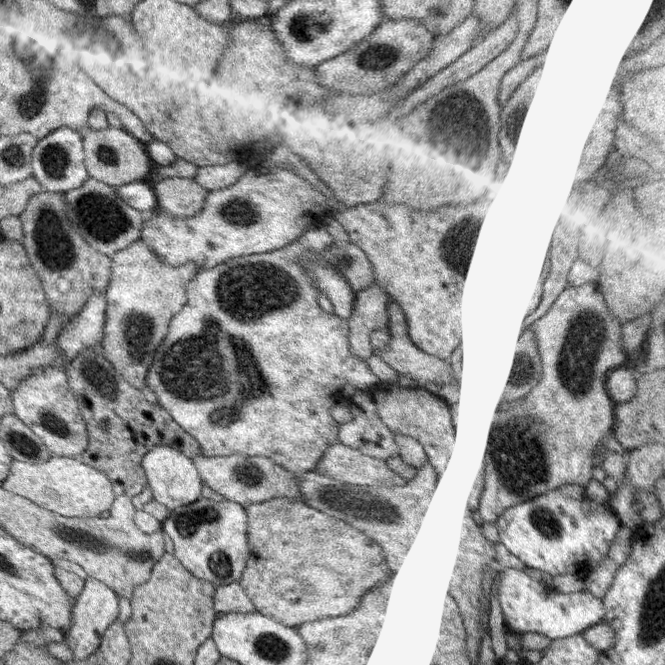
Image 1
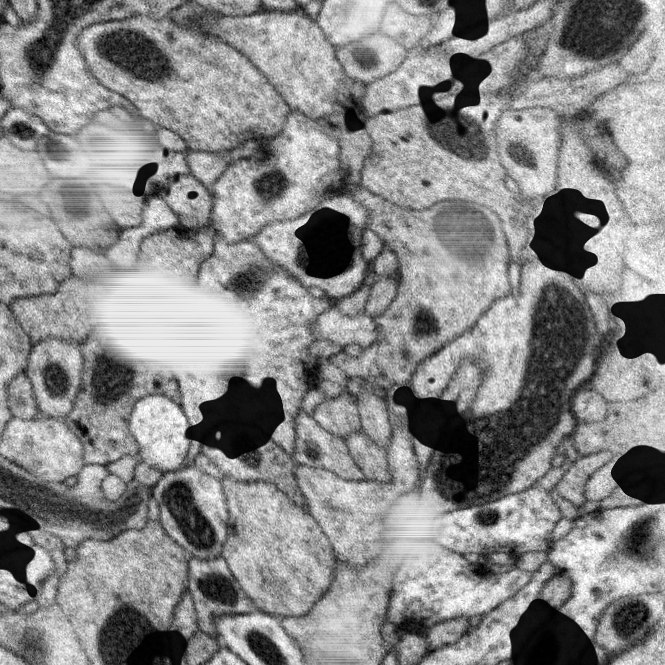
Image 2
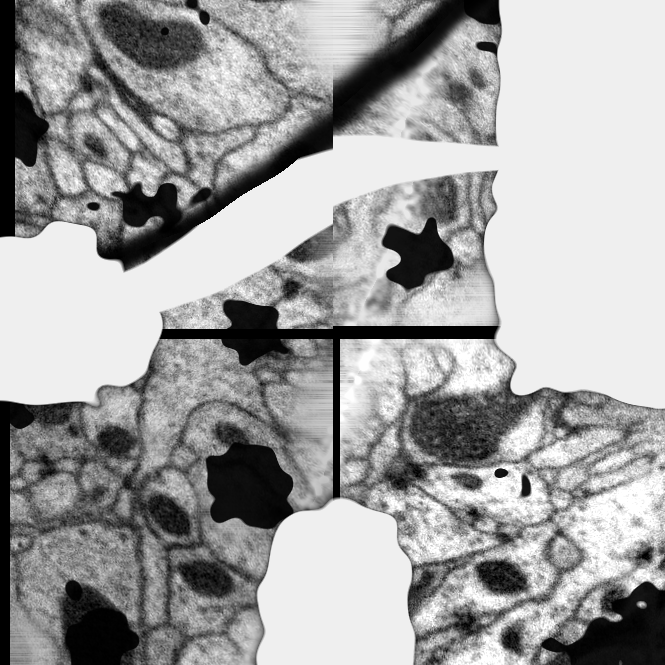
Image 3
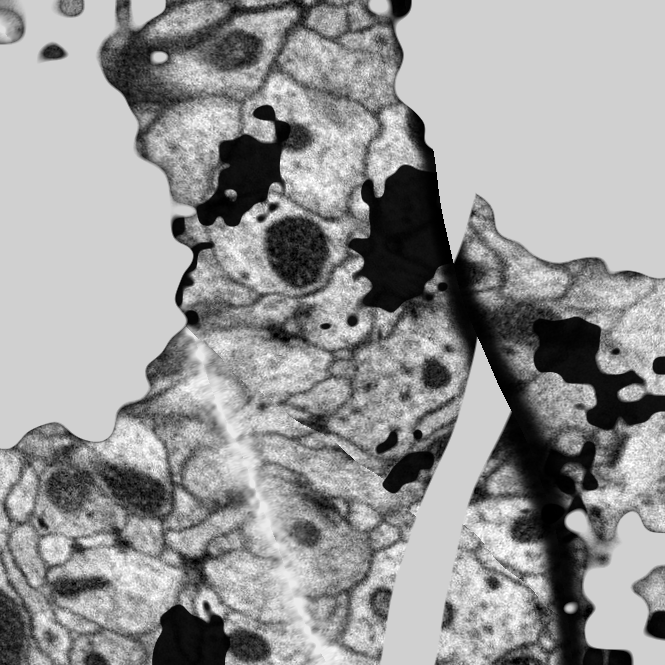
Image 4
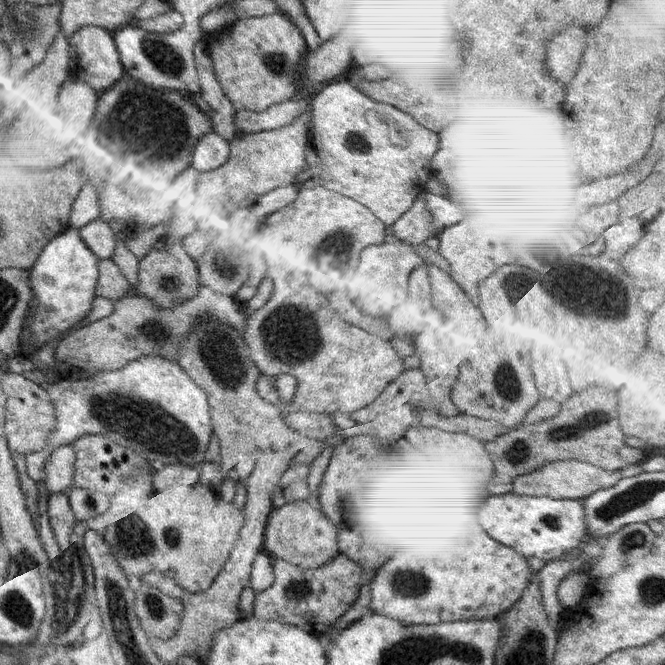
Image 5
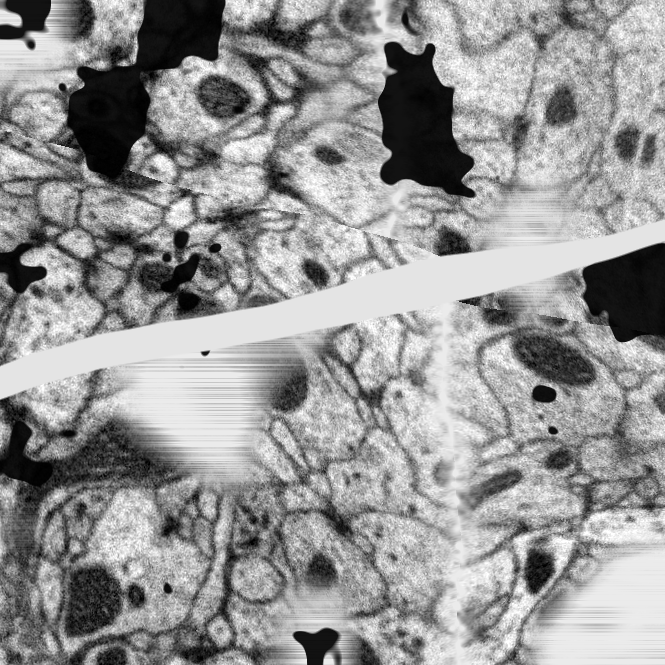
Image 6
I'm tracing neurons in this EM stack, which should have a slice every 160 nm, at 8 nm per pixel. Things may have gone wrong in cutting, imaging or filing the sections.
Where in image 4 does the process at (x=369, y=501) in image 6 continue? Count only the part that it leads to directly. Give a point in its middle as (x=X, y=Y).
(x=321, y=402)

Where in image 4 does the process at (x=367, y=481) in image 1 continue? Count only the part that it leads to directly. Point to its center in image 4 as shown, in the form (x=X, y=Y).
(x=337, y=473)

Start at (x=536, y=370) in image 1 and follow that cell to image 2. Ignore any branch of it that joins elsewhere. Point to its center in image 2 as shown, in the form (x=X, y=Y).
(x=463, y=388)

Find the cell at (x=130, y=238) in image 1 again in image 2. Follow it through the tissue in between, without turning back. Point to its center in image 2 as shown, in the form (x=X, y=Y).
(x=122, y=204)

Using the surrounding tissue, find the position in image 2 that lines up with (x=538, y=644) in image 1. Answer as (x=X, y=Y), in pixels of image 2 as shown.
(x=464, y=623)

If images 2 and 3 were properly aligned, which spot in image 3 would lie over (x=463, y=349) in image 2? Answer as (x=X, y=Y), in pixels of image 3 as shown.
(x=428, y=290)

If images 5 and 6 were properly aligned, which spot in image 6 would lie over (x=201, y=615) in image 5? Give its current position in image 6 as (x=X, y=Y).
(x=167, y=661)

